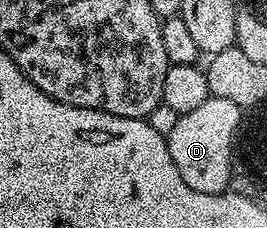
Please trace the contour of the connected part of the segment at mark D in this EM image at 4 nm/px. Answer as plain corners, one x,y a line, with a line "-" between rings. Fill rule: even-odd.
208,96
197,110
189,110
189,114
177,118
177,126
167,135
169,154
176,164
177,170
181,170
181,178
185,178
185,186
192,188
194,192
201,194
213,194
214,196
228,191
227,159
228,144
231,140
231,130
235,127
235,107
227,101

